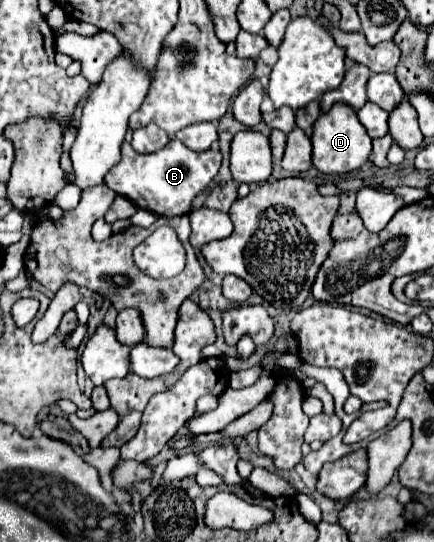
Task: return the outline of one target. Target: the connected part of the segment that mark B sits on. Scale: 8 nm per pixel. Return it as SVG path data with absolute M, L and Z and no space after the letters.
M170 139L160 151L138 155L130 143L122 145L122 161L112 167L104 179L104 183L116 191L118 195L130 199L136 207L148 209L166 219L182 217L190 213L192 201L200 195L216 177L222 163L222 153L218 149L208 151L192 151L182 141Z

